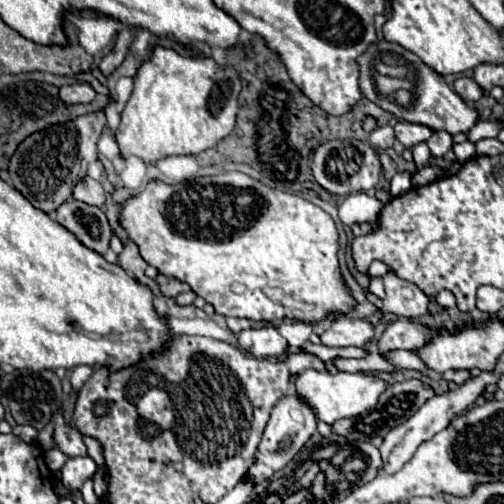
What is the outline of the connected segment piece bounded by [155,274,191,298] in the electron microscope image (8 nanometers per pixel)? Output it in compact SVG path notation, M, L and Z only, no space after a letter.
M159 274L159 276L155 278L155 282L159 284L161 294L163 294L163 296L169 296L169 298L175 298L177 294L181 294L181 292L189 292L189 290L191 290L187 284L179 282L179 280L171 280L171 278L163 276L163 274Z

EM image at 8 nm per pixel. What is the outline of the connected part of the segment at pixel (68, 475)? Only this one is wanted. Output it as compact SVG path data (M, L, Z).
M85 456L85 458L69 458L65 466L61 468L61 482L67 490L81 490L83 482L87 478L93 478L97 466L95 462Z

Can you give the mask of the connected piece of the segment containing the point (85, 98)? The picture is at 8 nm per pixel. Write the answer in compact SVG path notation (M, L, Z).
M71 84L71 86L63 86L59 90L61 100L65 100L65 104L87 104L95 98L95 90L89 84Z

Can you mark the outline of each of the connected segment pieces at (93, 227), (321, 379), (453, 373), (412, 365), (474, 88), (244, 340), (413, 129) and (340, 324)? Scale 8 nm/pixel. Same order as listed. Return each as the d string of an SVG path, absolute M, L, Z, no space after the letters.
M67 200L57 208L57 222L97 254L105 254L111 242L111 228L105 214L79 200Z
M305 370L297 376L295 380L295 394L305 400L305 404L309 404L309 408L313 408L317 420L325 422L325 424L333 424L341 418L351 418L351 416L359 416L361 412L373 408L373 404L377 404L379 394L385 390L385 382L373 374L349 374L349 372L337 372L337 374L329 374L329 372L317 372L317 370Z
M449 370L445 374L441 374L447 382L455 382L457 386L461 386L465 380L469 380L469 372L467 370Z
M395 350L395 352L389 352L385 358L391 360L391 362L393 362L395 366L399 366L399 368L407 368L407 370L415 370L415 372L421 372L421 374L429 374L429 370L425 368L423 360L421 360L415 352Z
M461 76L457 78L455 82L455 92L465 100L465 102L477 102L481 98L481 88L475 84L473 78L467 78L467 76Z
M275 328L239 332L239 346L255 358L273 358L287 352L287 340Z
M405 120L395 124L395 136L405 148L413 148L415 144L427 142L431 134L433 134L433 130L425 128L423 124L409 124Z
M337 318L321 334L325 346L359 346L363 348L375 334L375 326L363 318Z

